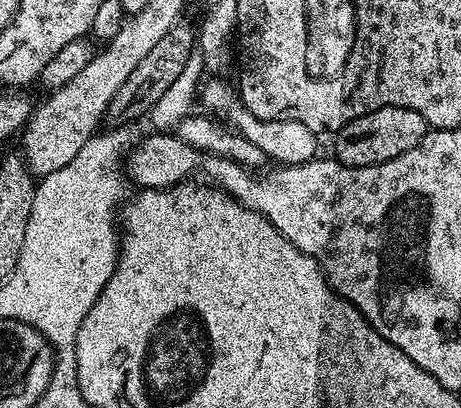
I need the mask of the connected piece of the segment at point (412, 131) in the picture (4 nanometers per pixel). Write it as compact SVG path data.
M378 108L361 118L353 118L338 132L334 133L335 152L340 164L348 164L350 167L365 167L370 164L389 162L405 150L413 150L421 138L425 138L429 131L427 120L417 110L408 108Z

